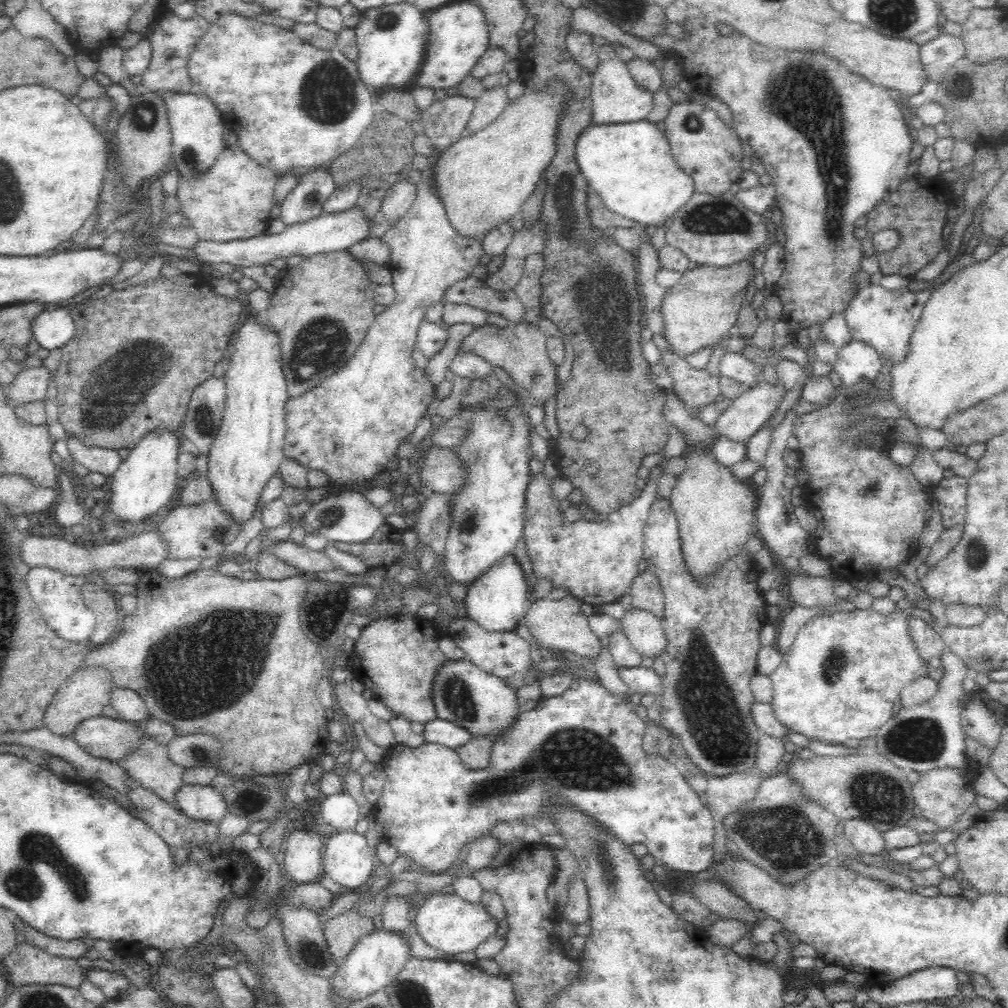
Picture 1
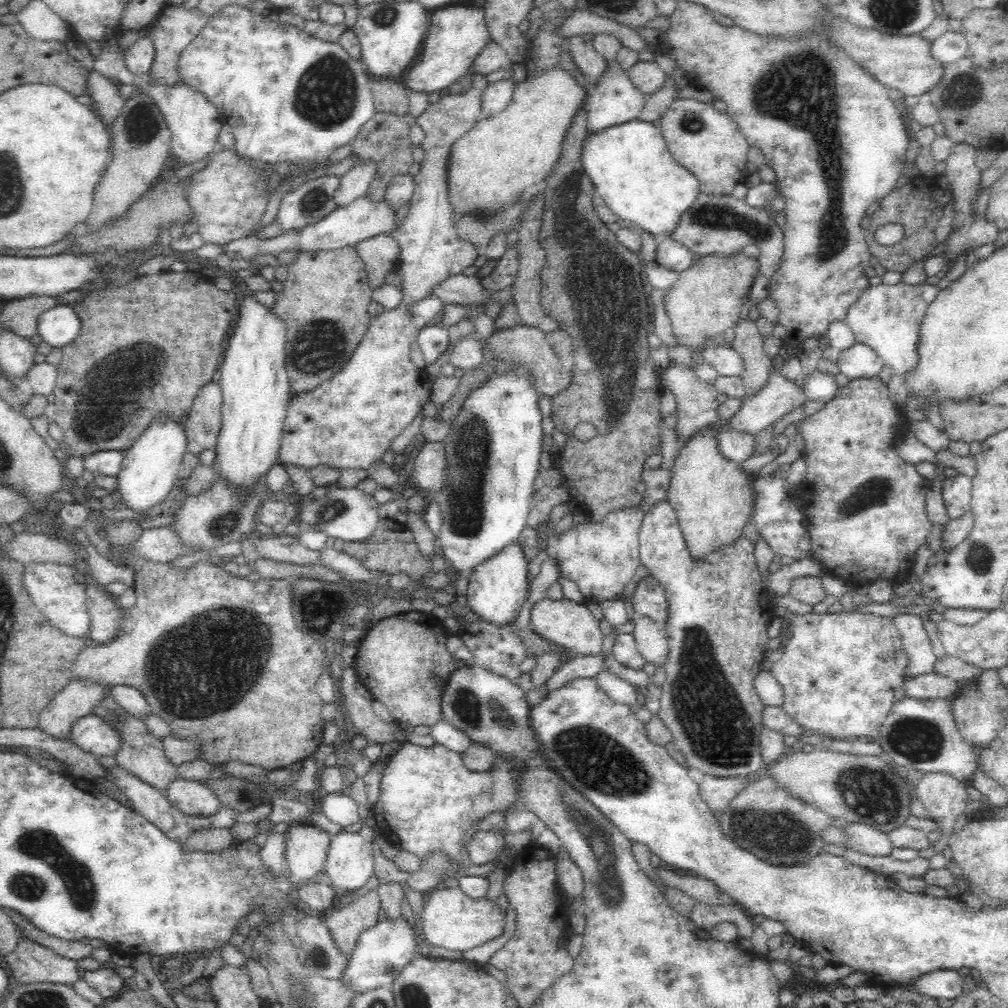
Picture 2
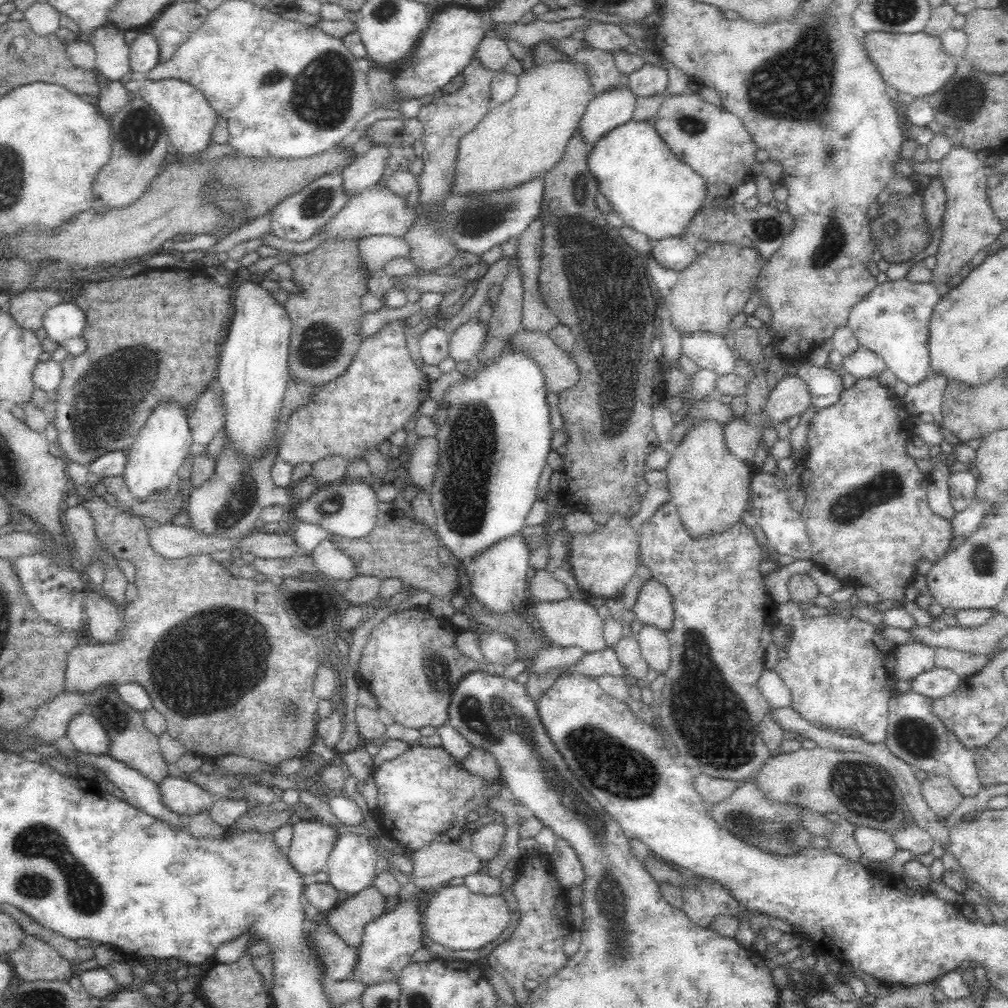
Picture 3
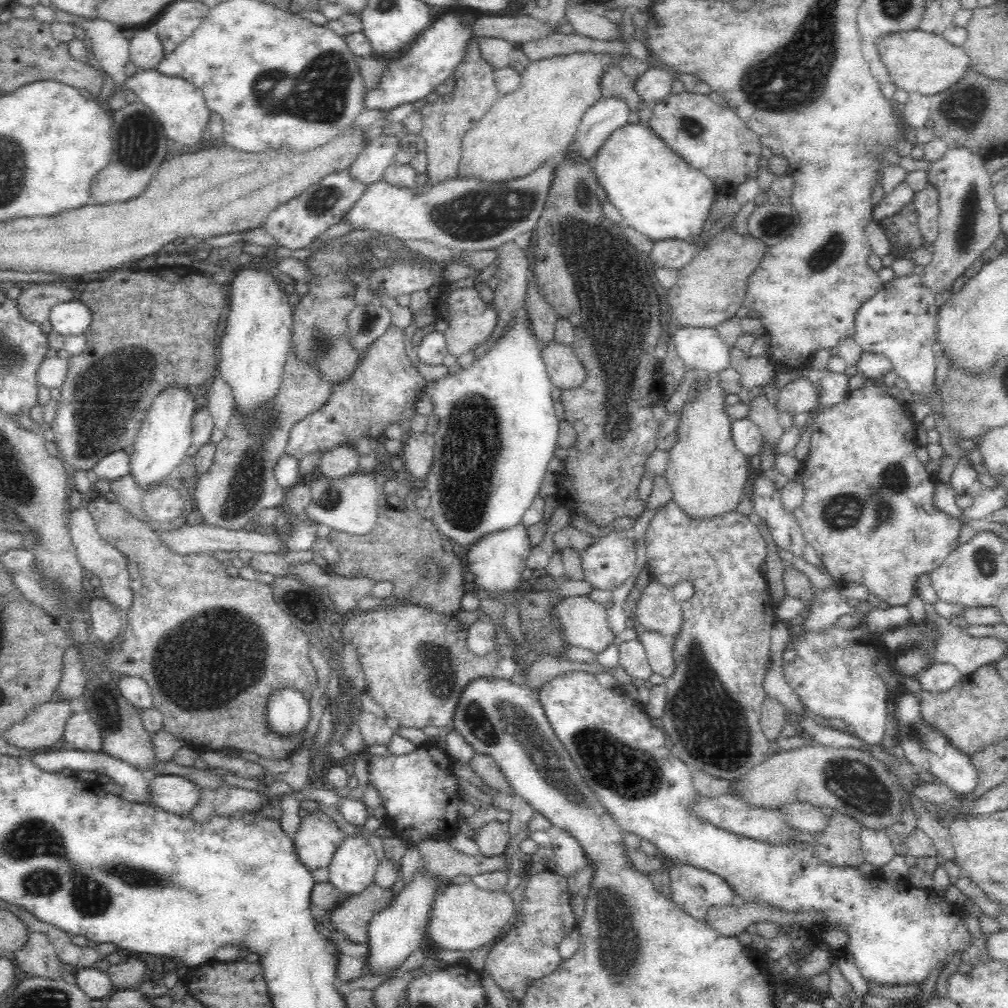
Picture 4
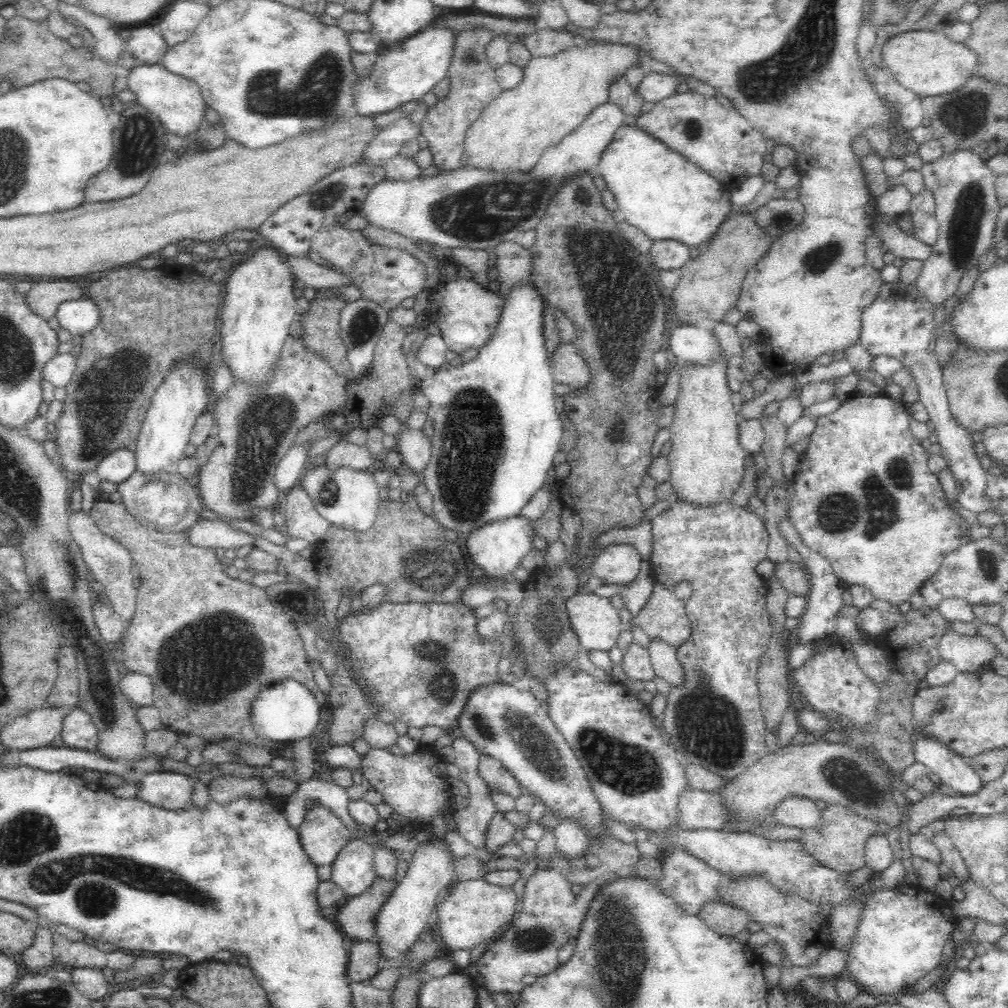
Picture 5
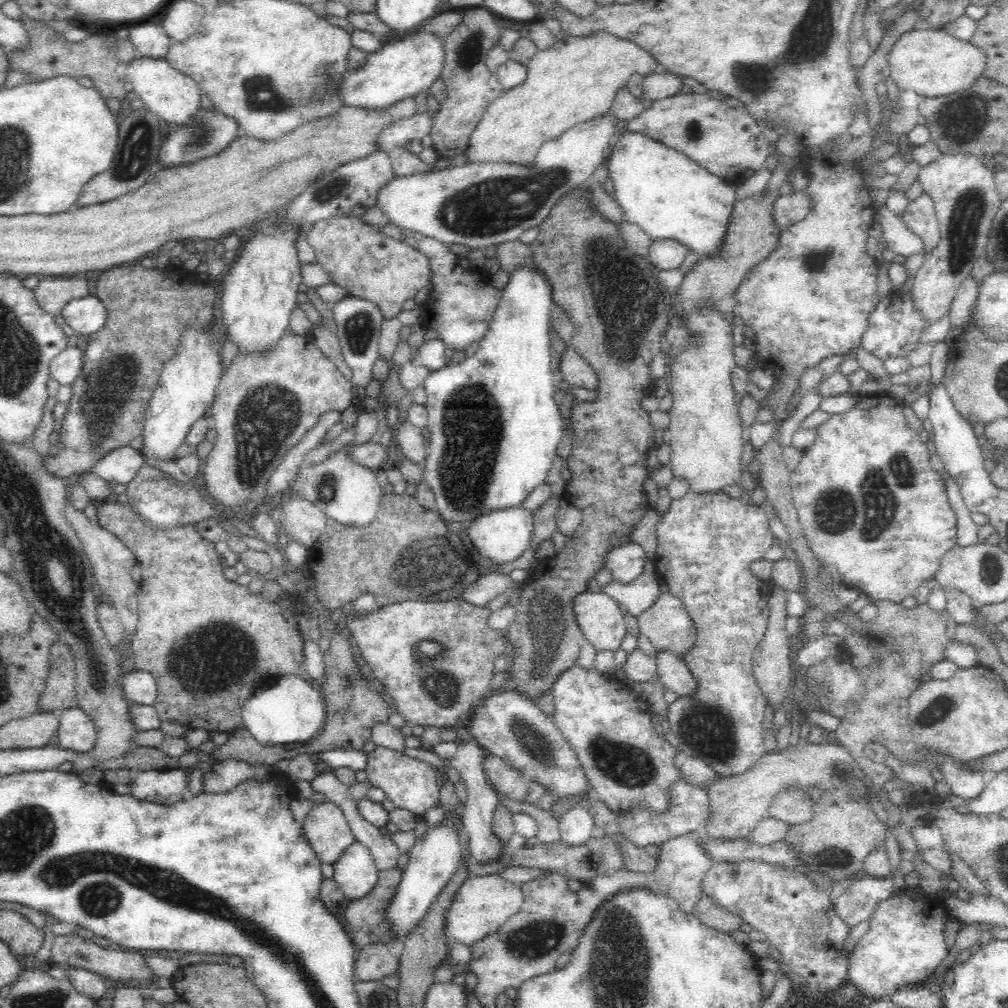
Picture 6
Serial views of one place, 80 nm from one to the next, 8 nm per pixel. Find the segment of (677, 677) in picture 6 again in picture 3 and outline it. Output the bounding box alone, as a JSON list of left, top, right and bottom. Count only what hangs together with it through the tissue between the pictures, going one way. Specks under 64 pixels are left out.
[636,623,671,674]

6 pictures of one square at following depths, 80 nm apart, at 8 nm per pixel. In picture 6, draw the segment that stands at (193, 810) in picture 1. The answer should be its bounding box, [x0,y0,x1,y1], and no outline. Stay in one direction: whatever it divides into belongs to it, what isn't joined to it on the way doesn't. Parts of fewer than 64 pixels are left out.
[130,768,189,805]

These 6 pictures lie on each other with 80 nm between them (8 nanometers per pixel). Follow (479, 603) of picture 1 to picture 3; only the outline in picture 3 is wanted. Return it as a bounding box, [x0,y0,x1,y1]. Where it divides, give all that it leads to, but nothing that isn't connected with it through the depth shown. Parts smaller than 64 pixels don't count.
[467,533,531,615]

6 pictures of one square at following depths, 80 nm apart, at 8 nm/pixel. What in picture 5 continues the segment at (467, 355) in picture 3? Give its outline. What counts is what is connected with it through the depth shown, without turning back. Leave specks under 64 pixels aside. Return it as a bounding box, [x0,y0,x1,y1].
[425,261,503,354]

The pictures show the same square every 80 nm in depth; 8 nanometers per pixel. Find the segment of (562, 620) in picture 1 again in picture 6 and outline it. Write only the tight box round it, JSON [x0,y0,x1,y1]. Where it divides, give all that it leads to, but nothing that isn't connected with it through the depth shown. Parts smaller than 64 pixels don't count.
[572,591,627,651]

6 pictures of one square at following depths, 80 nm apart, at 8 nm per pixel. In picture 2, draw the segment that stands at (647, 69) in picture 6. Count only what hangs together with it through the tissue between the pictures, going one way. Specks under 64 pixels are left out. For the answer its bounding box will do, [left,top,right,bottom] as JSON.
[446,68,587,211]

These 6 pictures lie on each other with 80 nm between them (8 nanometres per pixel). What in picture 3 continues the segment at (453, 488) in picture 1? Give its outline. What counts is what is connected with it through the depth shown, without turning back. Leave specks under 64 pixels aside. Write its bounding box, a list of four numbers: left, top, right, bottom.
[408,437,439,491]

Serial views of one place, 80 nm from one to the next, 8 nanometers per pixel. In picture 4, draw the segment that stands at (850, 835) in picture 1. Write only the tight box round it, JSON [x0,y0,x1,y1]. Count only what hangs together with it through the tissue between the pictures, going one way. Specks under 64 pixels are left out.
[860,827,896,868]

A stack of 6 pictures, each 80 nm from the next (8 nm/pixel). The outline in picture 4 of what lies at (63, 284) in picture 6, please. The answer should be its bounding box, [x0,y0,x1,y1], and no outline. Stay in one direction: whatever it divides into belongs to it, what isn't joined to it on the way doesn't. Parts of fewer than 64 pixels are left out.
[17,284,72,326]

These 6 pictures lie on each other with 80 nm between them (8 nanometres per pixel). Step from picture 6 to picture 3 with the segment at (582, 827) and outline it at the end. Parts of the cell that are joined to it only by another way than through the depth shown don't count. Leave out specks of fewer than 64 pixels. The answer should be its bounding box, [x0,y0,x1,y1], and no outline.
[548,838,585,890]

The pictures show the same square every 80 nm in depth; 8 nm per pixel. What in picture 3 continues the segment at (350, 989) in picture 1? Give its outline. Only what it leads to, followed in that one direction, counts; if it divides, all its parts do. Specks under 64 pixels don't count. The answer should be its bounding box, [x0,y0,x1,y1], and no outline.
[350,892,423,988]

